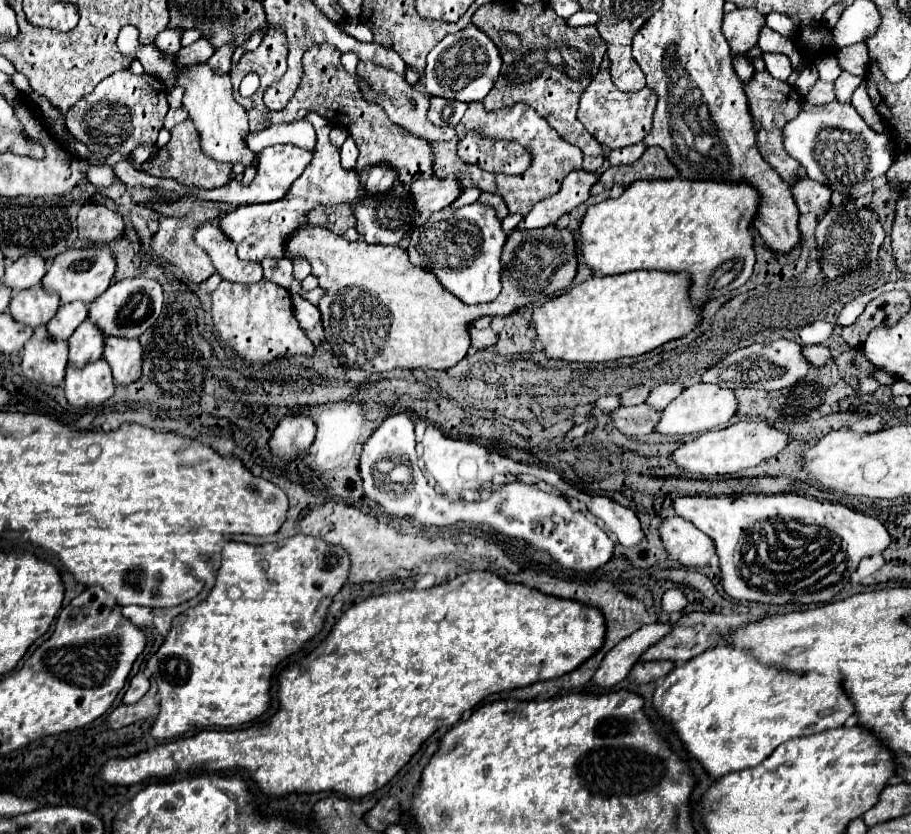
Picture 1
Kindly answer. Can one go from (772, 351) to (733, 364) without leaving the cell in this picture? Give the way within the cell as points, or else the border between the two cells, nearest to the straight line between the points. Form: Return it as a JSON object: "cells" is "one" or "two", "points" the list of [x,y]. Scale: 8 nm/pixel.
{"cells":"one","points":[[750,351]]}

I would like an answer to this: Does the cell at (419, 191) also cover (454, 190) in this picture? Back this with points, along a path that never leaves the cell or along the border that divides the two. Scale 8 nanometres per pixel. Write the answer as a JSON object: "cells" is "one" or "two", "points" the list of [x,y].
{"cells":"one","points":[[437,193]]}

